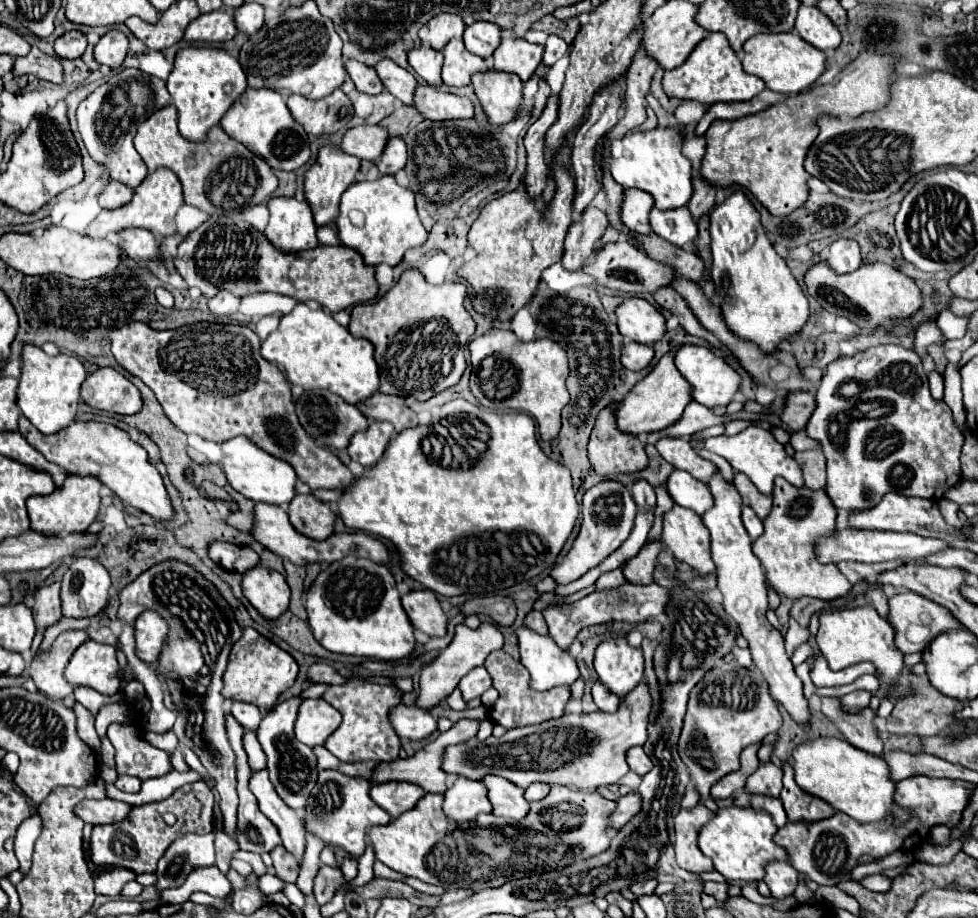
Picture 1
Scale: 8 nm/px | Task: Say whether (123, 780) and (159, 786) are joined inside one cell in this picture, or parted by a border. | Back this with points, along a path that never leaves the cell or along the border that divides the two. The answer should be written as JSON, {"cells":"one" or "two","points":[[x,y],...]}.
{"cells":"two","points":[[114,784],[118,789],[120,789],[120,791],[135,793],[141,789],[143,782]]}

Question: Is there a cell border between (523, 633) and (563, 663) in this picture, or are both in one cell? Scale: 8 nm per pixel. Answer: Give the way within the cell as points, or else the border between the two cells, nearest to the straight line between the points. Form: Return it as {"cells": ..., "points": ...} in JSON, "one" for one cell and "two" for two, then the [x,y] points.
{"cells":"one","points":[[545,652]]}

